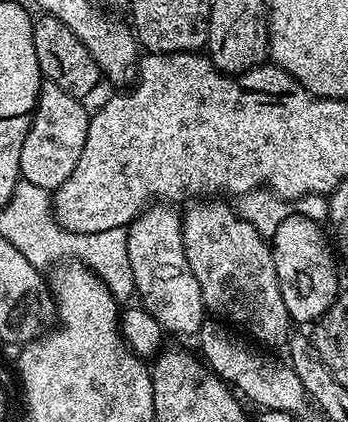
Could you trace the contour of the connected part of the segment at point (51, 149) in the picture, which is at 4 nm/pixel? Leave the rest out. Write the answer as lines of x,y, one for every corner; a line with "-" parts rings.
44,81
40,85
39,101
31,114
31,127
21,148
19,173
22,181
54,192
58,186
65,184
65,180
69,180
69,172
77,168
77,160
81,160
81,148
85,148
89,110
83,105
80,99
69,96
69,92
61,92
57,84

